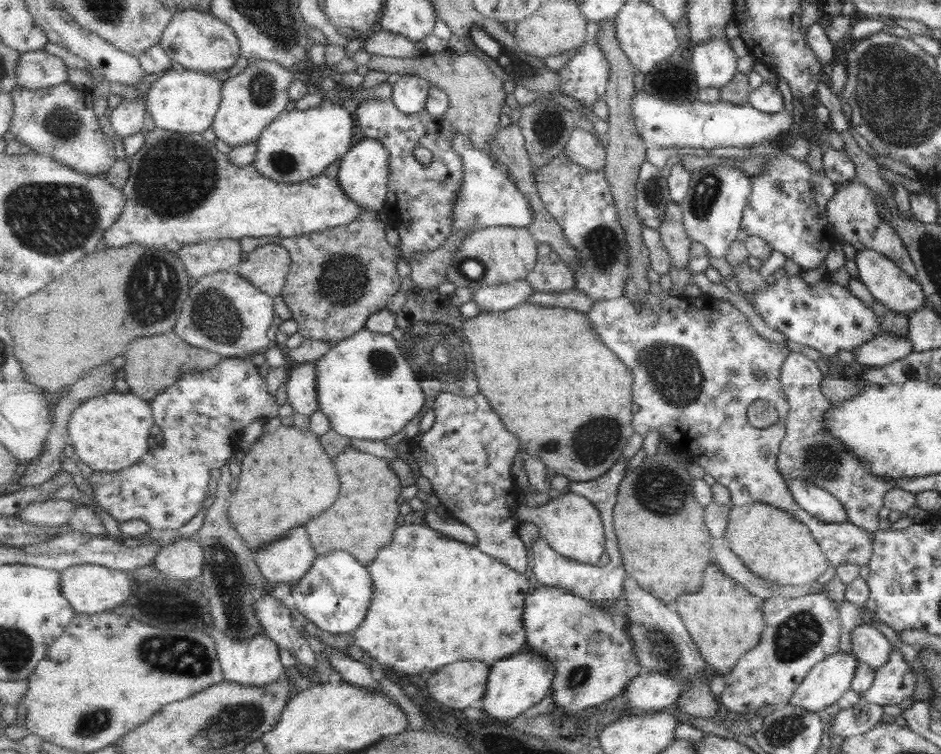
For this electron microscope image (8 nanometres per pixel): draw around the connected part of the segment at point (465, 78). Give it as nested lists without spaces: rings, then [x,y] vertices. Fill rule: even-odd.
[[[447,48],[440,53],[432,53],[421,59],[414,58],[397,58],[396,56],[379,56],[375,54],[369,60],[367,66],[371,71],[383,71],[391,76],[392,81],[396,77],[405,75],[416,75],[421,78],[427,78],[433,85],[442,88],[449,97],[448,111],[444,114],[457,128],[459,133],[463,133],[470,141],[485,154],[488,154],[499,166],[502,166],[500,158],[496,156],[496,151],[492,150],[492,140],[499,134],[501,126],[499,126],[499,116],[501,116],[501,106],[506,104],[508,98],[503,81],[490,68],[488,63],[480,60],[477,55],[465,52],[462,55],[455,53]]]

